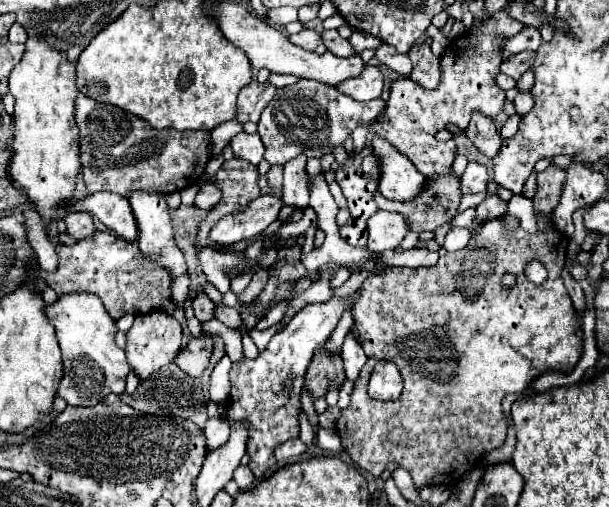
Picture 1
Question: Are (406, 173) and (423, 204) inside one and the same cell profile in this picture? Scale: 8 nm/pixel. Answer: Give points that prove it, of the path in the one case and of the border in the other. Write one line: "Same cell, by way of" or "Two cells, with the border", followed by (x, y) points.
Two cells, with the border (377, 190), (386, 199), (407, 201), (415, 199), (415, 196), (419, 195), (427, 178)

